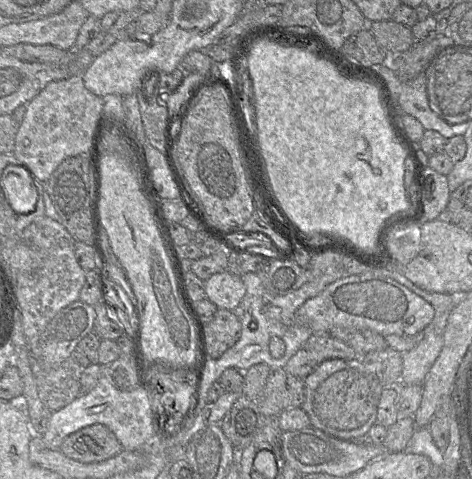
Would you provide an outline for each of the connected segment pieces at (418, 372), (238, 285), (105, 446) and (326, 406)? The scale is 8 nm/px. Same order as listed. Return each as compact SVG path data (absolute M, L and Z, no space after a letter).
M426 328L424 338L411 350L402 354L402 373L400 383L403 385L422 385L430 368L443 347L441 331Z
M225 270L204 281L206 298L218 309L234 310L242 301L246 288L241 275Z
M102 424L88 425L71 433L59 448L65 456L81 463L107 460L122 449L115 434Z
M349 366L330 375L312 392L311 399L305 398L304 411L311 426L327 435L342 440L356 439L365 435L376 424L377 408L383 386L375 378L365 375L359 366Z

